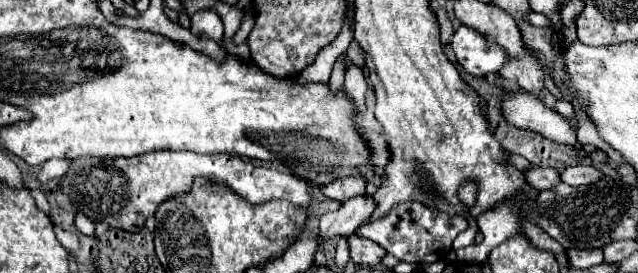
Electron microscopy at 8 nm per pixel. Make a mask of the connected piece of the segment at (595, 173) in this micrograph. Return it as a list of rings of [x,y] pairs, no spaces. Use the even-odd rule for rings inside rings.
[[[569,166],[561,172],[563,182],[571,186],[587,186],[603,178],[603,172],[597,170],[595,166]]]

